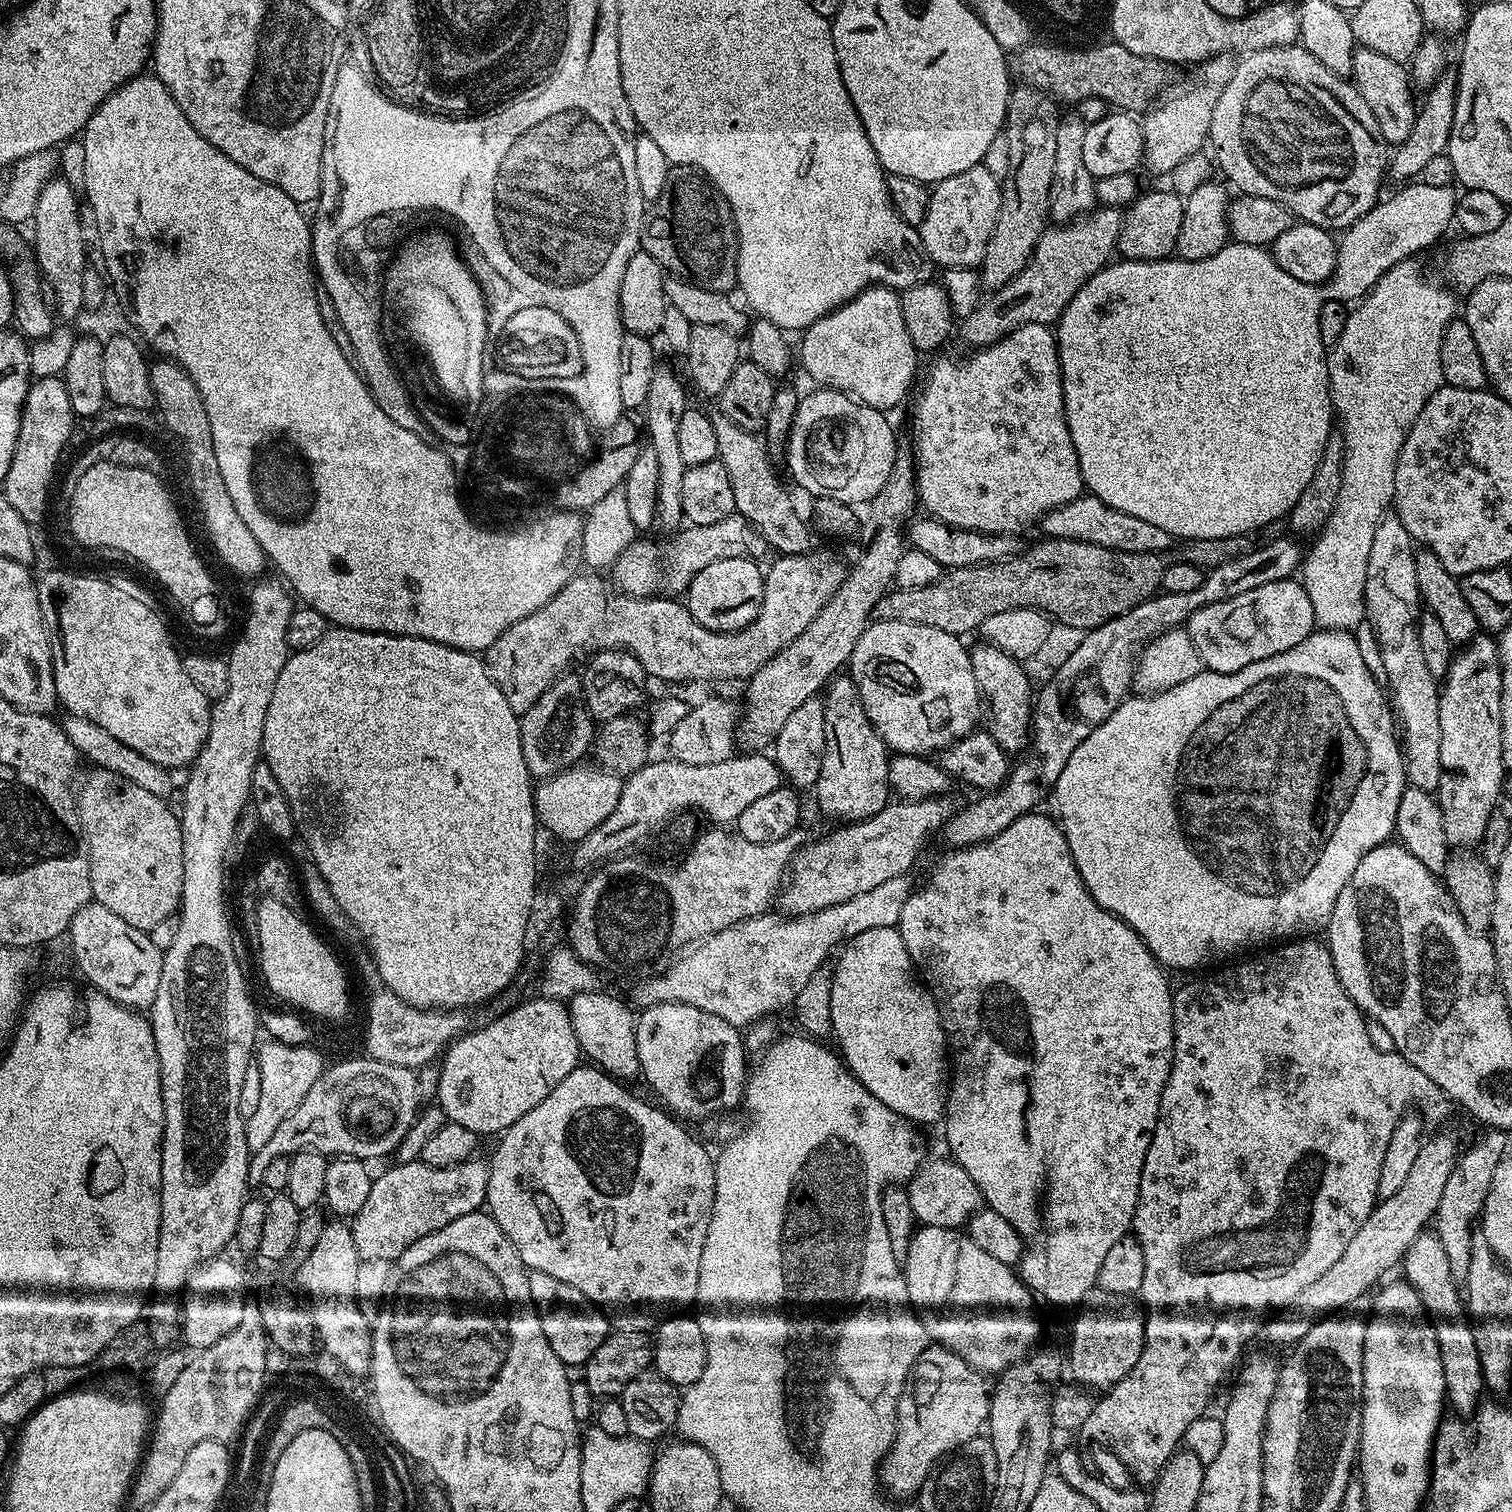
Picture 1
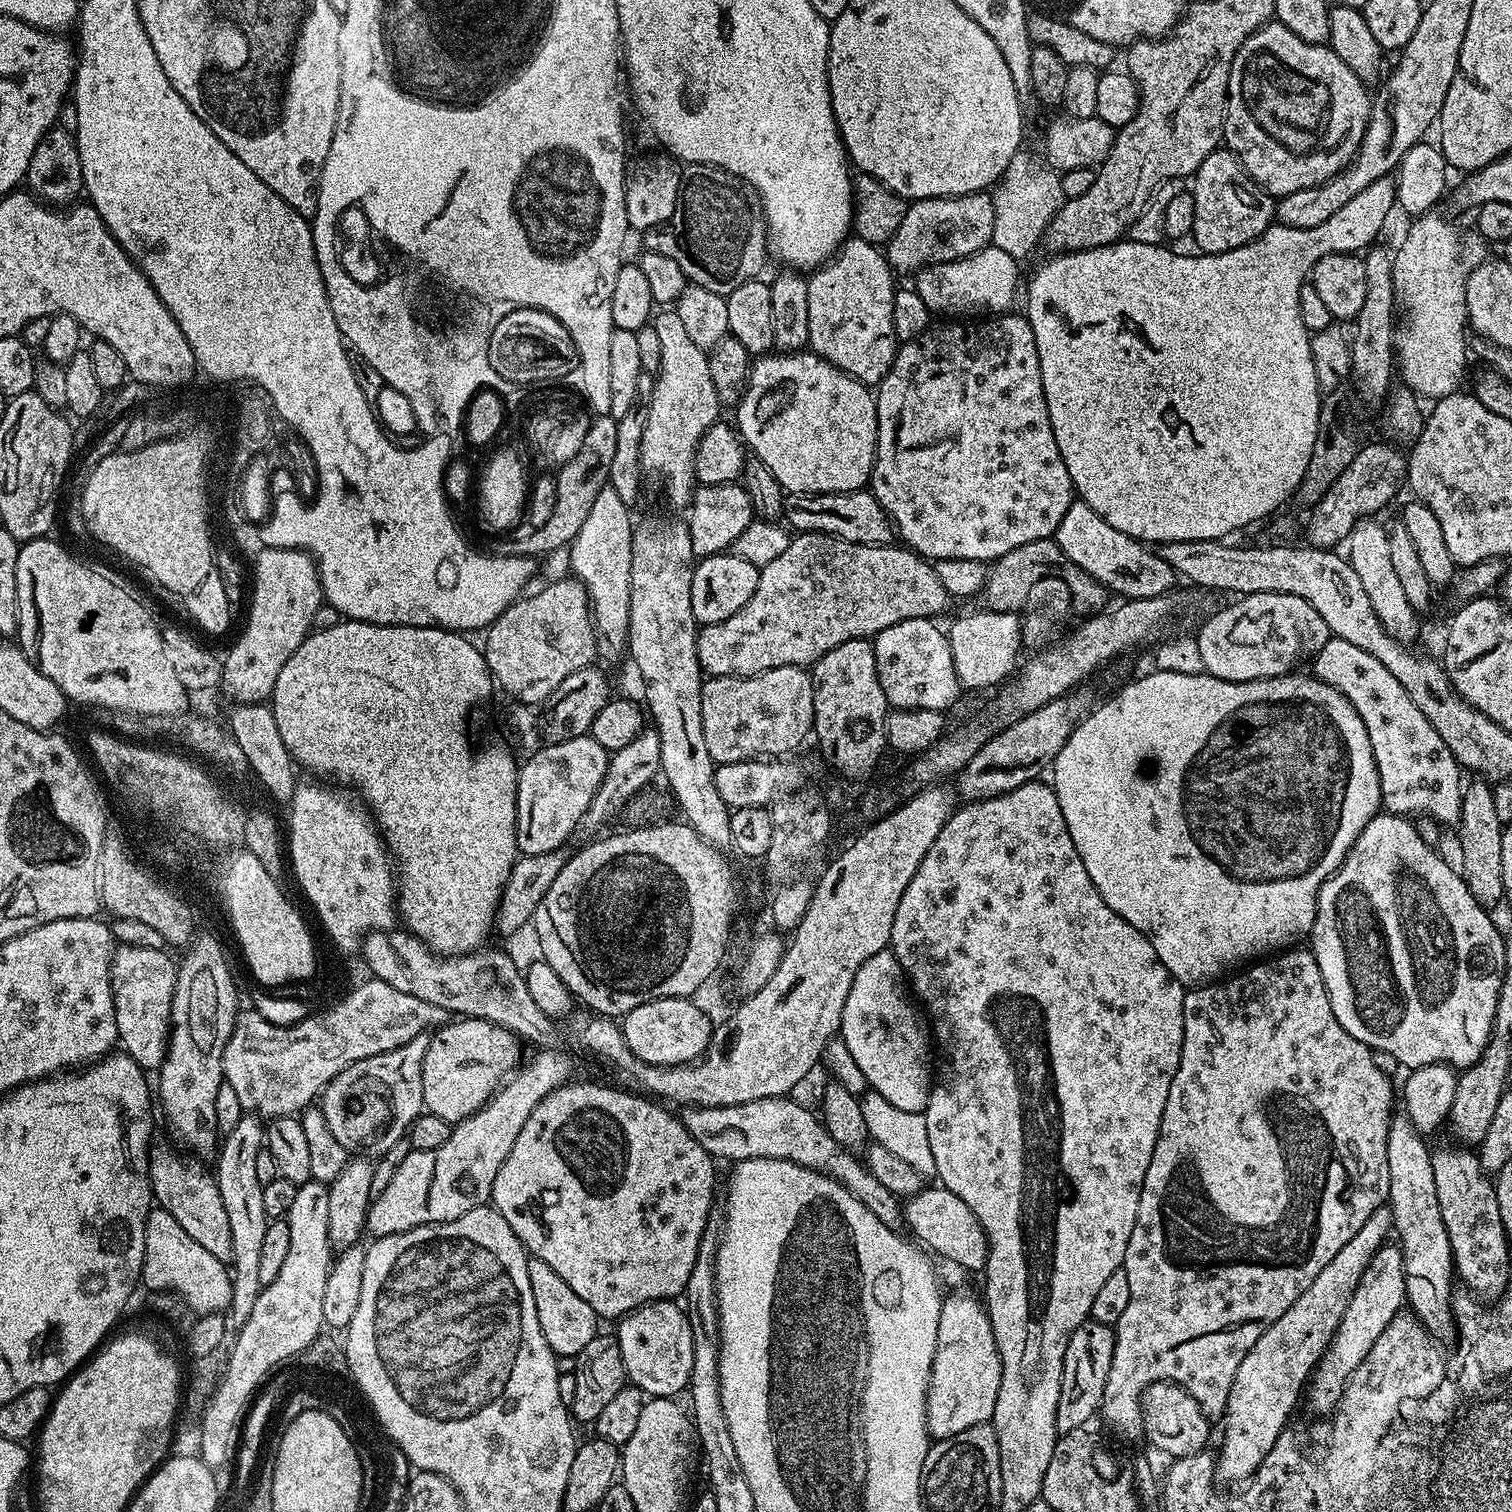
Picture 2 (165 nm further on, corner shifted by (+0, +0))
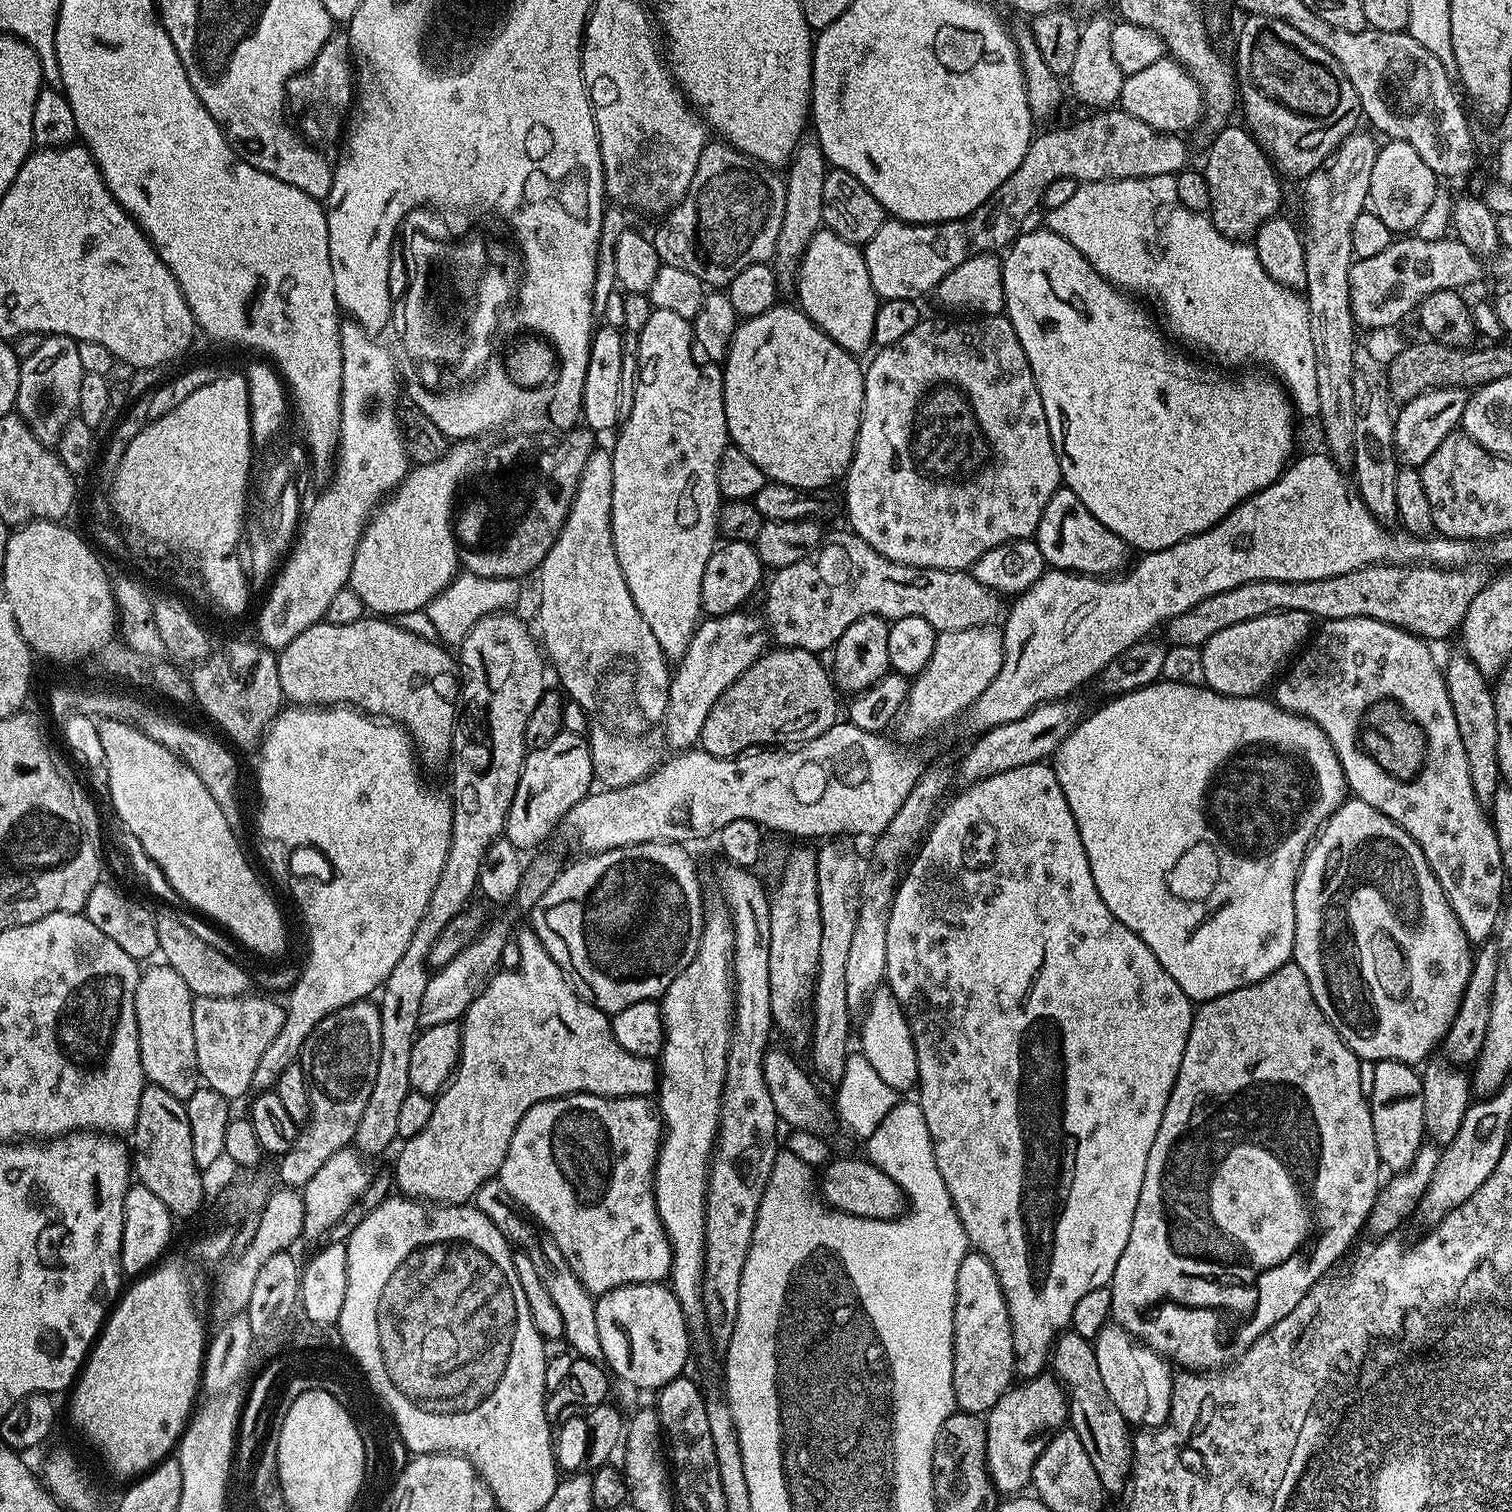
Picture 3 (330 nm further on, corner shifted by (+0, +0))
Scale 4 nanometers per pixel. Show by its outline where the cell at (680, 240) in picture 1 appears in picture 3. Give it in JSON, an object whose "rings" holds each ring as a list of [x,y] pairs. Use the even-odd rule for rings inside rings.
{"rings":[[[710,142],[698,160],[698,170],[679,204],[663,217],[664,225],[651,237],[661,265],[690,270],[694,278],[708,286],[727,286],[746,266],[769,263],[776,255],[778,232],[782,230],[782,210],[786,210],[785,177],[727,142]]]}

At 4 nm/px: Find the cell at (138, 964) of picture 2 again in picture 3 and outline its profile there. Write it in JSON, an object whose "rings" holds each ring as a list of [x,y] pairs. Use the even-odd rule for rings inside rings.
{"rings":[[[156,962],[145,967],[140,973],[138,990],[134,996],[134,1014],[138,1022],[138,1052],[142,1058],[142,1070],[147,1083],[162,1086],[174,1098],[187,1101],[196,1088],[201,1087],[198,1054],[194,1050],[194,1018],[192,1017],[193,995],[190,986],[182,982],[178,970],[163,962]]]}

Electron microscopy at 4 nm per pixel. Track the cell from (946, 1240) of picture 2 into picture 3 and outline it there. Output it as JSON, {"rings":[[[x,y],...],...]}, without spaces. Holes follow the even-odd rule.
{"rings":[[[834,1160],[823,1169],[824,1177],[818,1180],[819,1195],[828,1207],[871,1220],[895,1220],[905,1215],[904,1192],[889,1171],[883,1172],[878,1165],[868,1160]]]}

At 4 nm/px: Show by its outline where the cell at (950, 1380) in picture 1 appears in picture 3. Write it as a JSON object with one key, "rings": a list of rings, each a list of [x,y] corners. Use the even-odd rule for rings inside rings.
{"rings":[[[970,1250],[966,1254],[966,1258],[962,1258],[962,1266],[958,1266],[958,1282],[954,1290],[954,1394],[956,1395],[957,1409],[962,1412],[987,1414],[994,1406],[994,1402],[998,1402],[998,1398],[1002,1398],[1002,1394],[1013,1387],[1015,1370],[1016,1359],[1014,1358],[1014,1338],[1010,1326],[1010,1314],[1008,1313],[1008,1303],[1002,1294],[1002,1286],[998,1282],[998,1274],[992,1263],[988,1261],[988,1257],[978,1251]]]}

